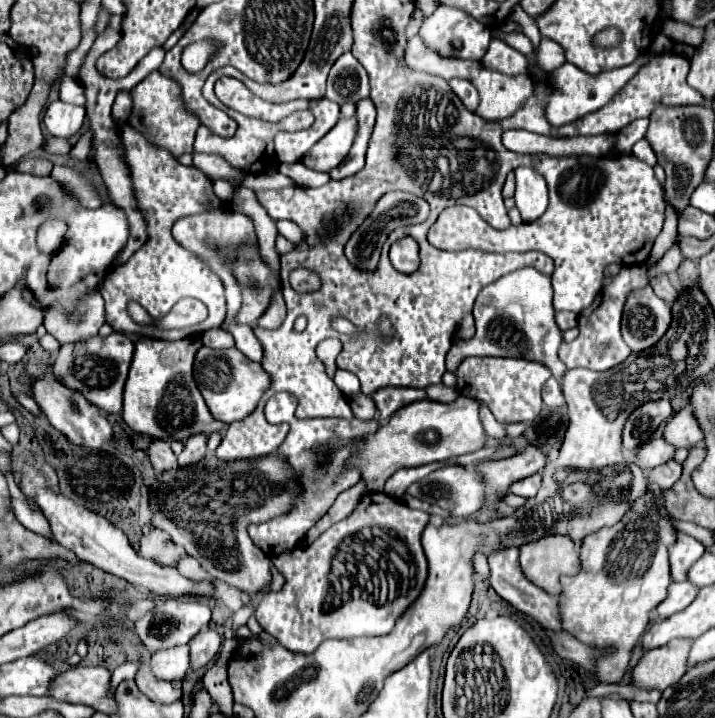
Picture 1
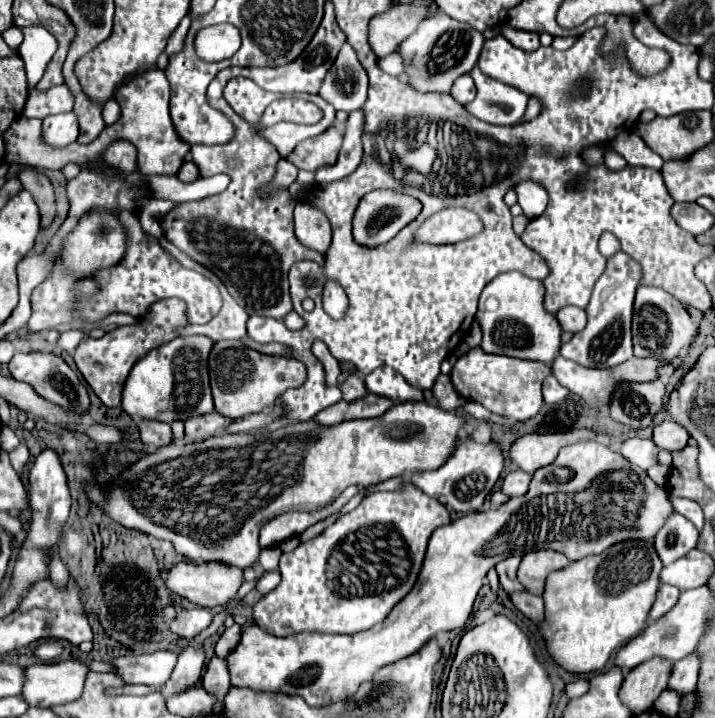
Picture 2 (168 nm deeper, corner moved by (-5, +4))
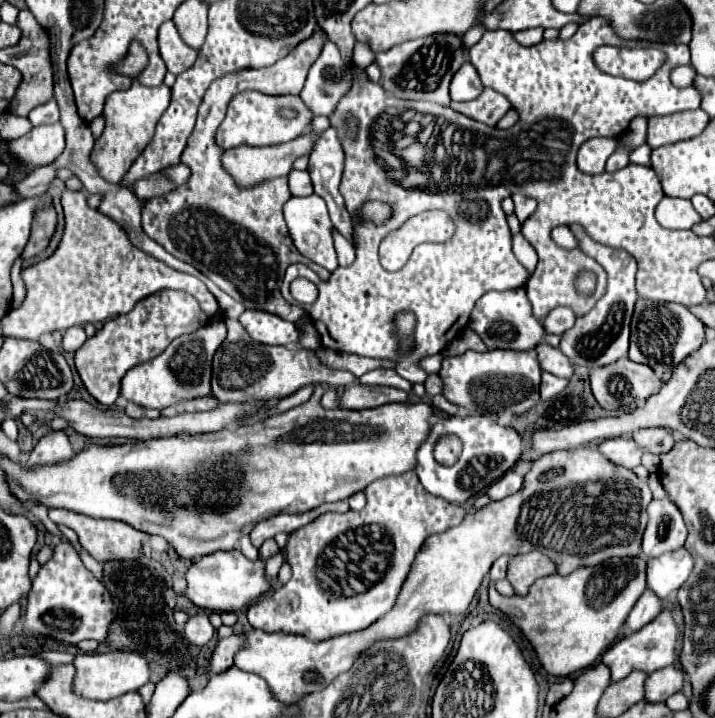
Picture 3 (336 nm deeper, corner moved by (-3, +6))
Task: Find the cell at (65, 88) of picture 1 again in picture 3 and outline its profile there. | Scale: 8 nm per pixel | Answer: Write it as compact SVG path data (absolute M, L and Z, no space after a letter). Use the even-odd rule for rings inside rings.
M51 98L49 102L35 106L35 108L29 112L27 118L31 120L33 126L45 124L45 122L57 122L57 120L59 120L59 106L57 106L57 100Z

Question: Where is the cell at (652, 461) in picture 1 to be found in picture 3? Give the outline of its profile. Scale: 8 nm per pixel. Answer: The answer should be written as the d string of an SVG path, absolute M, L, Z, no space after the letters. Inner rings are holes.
M619 436L619 438L611 438L601 442L599 446L601 454L605 454L611 462L625 466L625 468L635 468L641 464L641 456L643 450L635 444L635 440L631 436Z

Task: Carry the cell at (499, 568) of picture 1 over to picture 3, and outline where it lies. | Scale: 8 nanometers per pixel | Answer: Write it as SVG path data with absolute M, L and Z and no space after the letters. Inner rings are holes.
M501 556L501 558L491 566L489 576L491 576L493 582L507 578L507 564L509 564L509 560L511 560L511 556Z

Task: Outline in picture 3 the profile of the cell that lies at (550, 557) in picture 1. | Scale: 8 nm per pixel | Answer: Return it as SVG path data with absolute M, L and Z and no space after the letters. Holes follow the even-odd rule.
M533 550L533 552L511 558L507 580L511 582L511 586L515 588L519 596L525 596L537 578L549 576L553 572L557 572L557 566L553 564L553 560L539 550Z

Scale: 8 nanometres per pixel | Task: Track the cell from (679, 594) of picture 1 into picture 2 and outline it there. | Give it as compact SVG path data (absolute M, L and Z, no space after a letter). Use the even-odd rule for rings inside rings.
M663 584L657 592L657 598L655 598L655 604L651 606L651 614L649 614L649 622L655 622L659 620L663 614L667 614L679 600L679 588L675 586L667 586Z

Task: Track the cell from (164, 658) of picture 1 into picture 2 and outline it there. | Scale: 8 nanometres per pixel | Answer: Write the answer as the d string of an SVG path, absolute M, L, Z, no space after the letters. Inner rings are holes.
M153 652L153 654L131 654L131 656L119 656L113 658L111 666L115 668L115 674L125 684L147 684L161 688L173 668L177 664L175 652Z

